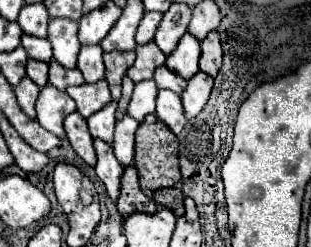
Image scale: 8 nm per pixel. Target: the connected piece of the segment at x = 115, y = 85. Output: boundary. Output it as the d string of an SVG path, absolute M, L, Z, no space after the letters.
M115 51L115 53L105 53L103 59L105 59L105 79L109 83L111 97L115 101L119 101L119 97L121 97L121 79L123 79L127 67L133 63L135 55L133 55L133 51L127 51L127 53Z

